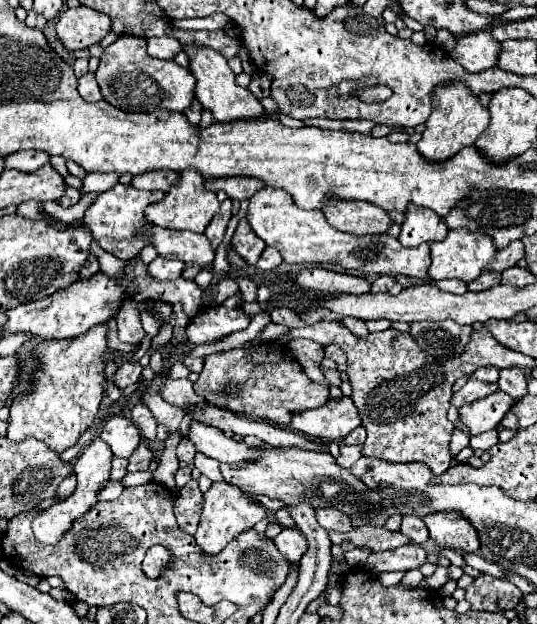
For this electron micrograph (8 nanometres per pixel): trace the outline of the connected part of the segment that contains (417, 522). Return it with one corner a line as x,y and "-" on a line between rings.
404,514
402,518
402,532
414,542
414,544
424,544
428,540
428,528
420,518
414,514

